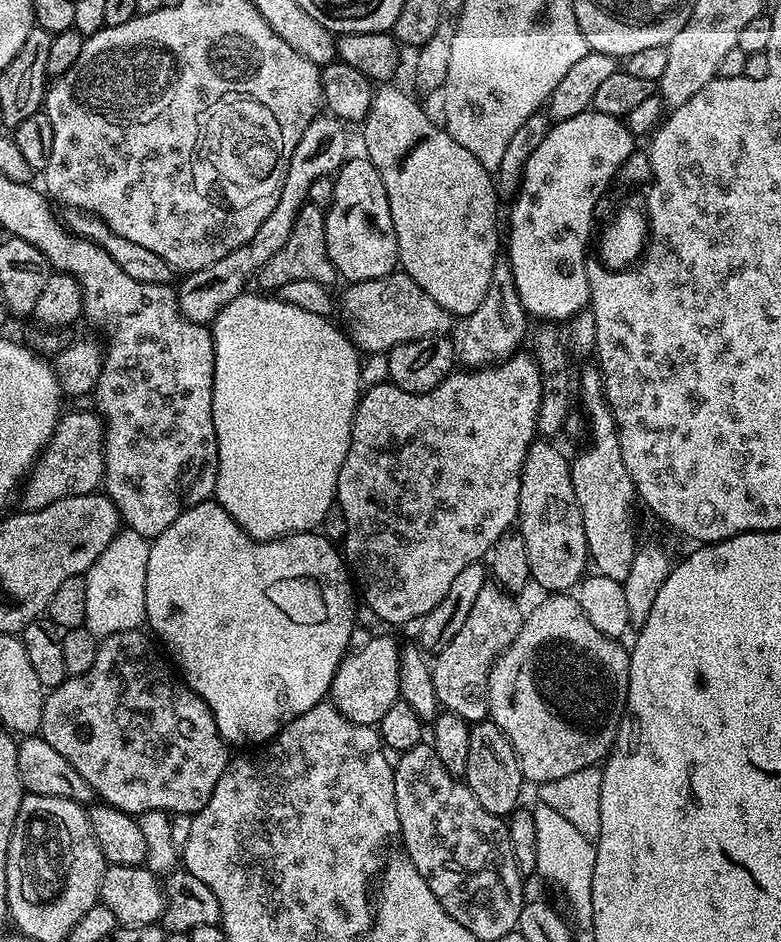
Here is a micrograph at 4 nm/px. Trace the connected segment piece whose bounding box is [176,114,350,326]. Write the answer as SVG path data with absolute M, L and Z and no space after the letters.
M331 114L316 116L310 126L306 126L302 138L298 138L298 146L294 146L282 194L278 194L278 206L274 206L274 210L270 210L270 218L266 218L266 222L258 226L258 234L254 234L250 242L238 246L238 250L226 254L226 258L218 258L218 262L210 262L210 266L197 272L189 272L181 279L184 281L178 284L176 301L180 313L186 319L195 324L211 325L216 315L226 306L230 306L234 298L245 295L247 288L244 287L251 280L253 283L259 277L262 266L266 266L266 262L270 262L270 258L274 258L274 254L278 254L278 250L286 246L286 238L290 238L290 230L294 228L300 208L308 203L314 178L332 176L339 172L344 161L349 159L348 132L344 128L347 128L345 121L337 120Z

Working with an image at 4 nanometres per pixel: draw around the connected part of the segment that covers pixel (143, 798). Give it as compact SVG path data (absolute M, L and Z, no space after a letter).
M140 630L120 631L118 634L103 637L98 646L98 654L94 657L94 666L90 666L90 670L86 670L86 674L69 676L58 687L51 689L45 695L39 735L43 736L46 742L50 742L50 746L54 746L54 750L58 750L58 754L62 754L62 758L66 758L66 762L70 762L70 766L74 766L74 770L78 770L78 774L82 774L82 778L86 778L93 793L103 803L113 804L118 810L133 814L141 814L140 812L195 814L202 810L202 806L206 806L206 802L210 802L210 794L214 794L214 786L218 786L218 778L222 778L228 765L230 745L227 740L222 738L222 734L214 722L214 714L210 710L210 706L206 706L206 702L202 698L198 698L198 694L194 694L194 690L188 687L183 679L173 671L169 661L163 655L160 657L156 653L157 645L151 639L148 641L142 633L143 631Z

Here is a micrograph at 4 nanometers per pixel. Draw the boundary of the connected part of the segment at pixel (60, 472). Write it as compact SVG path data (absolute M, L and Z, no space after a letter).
M65 411L61 415L48 447L41 452L39 460L22 485L18 504L23 511L42 510L42 506L50 506L50 502L90 494L103 485L104 422L95 411L92 412Z

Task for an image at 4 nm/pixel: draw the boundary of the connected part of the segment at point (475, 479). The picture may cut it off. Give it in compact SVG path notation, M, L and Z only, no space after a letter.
M517 351L507 360L501 360L500 363L486 368L453 370L441 384L434 386L434 390L429 392L407 392L397 384L383 382L384 384L376 384L365 392L363 389L362 395L357 399L356 413L350 421L346 458L338 470L338 482L334 485L334 500L342 510L342 514L346 514L346 534L342 541L342 555L358 585L363 603L368 604L385 625L408 624L411 620L413 622L423 620L426 614L430 614L430 610L434 610L434 606L442 602L442 598L446 598L450 590L450 582L454 582L454 577L461 570L466 570L466 566L483 561L490 546L494 546L500 535L517 523L520 515L522 466L526 462L528 447L538 436L536 423L538 406L542 402L542 378L539 366L534 356L525 352Z

